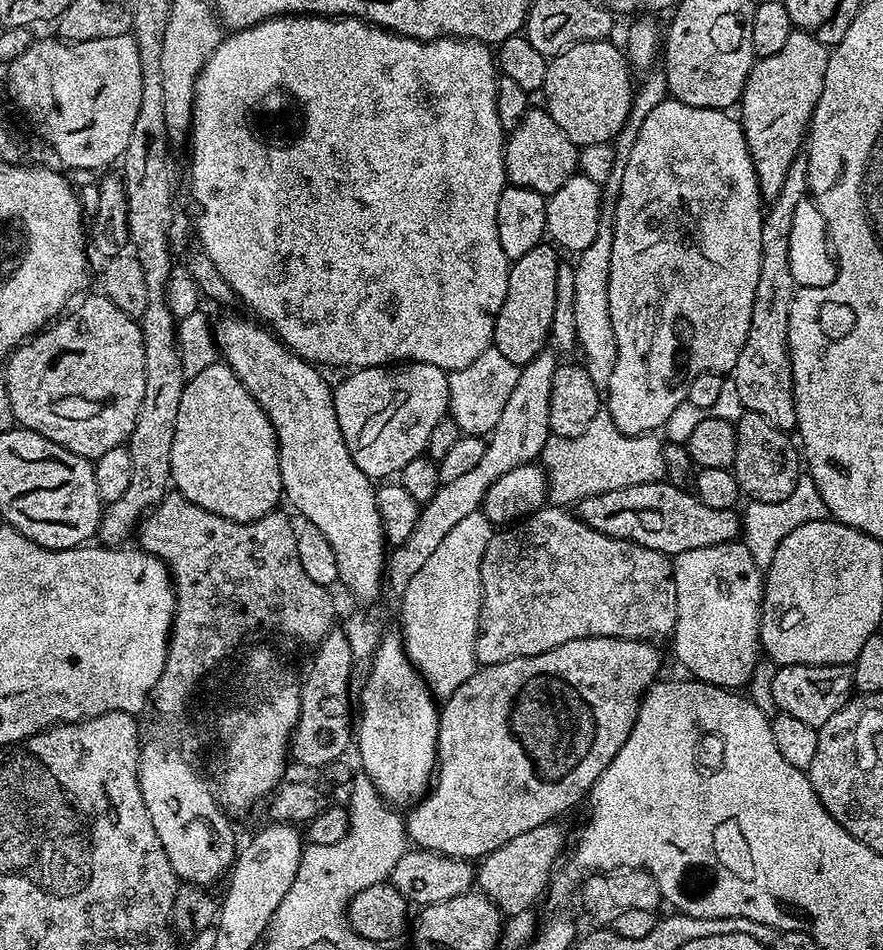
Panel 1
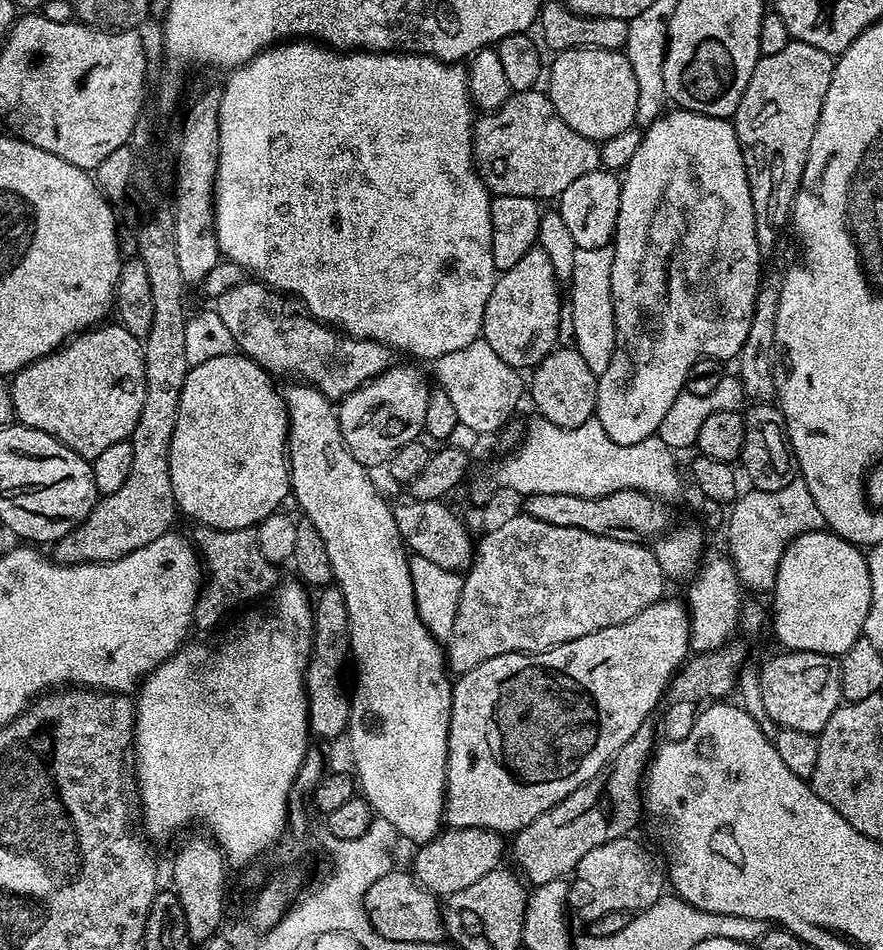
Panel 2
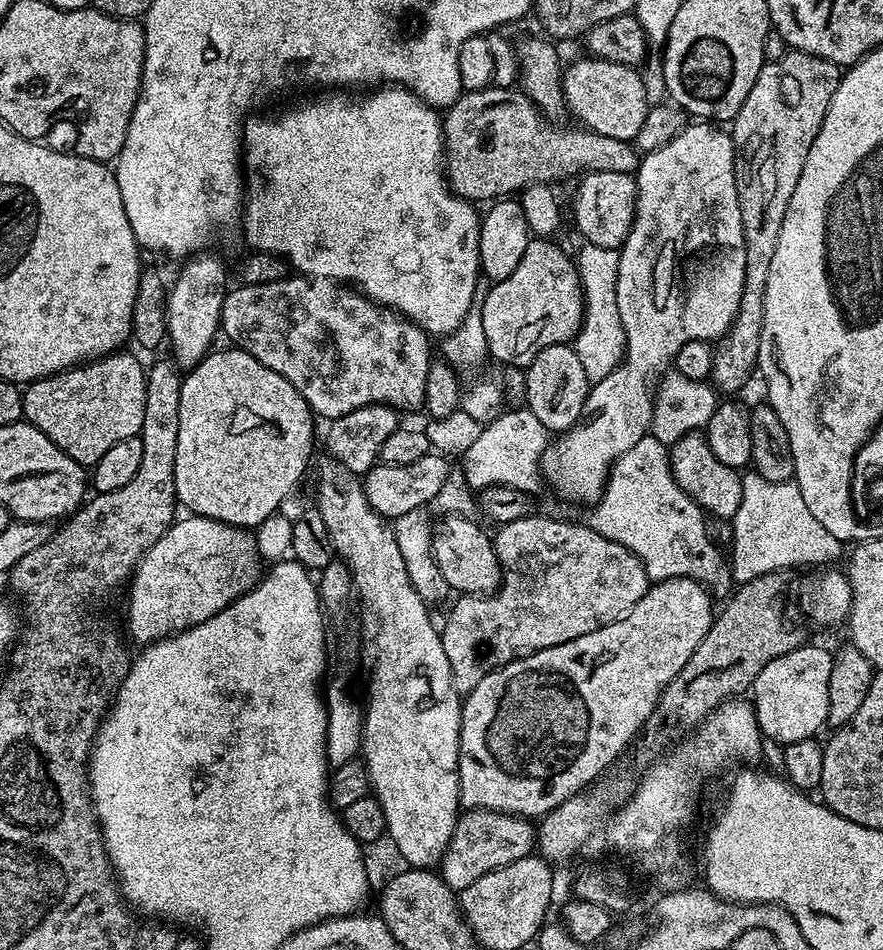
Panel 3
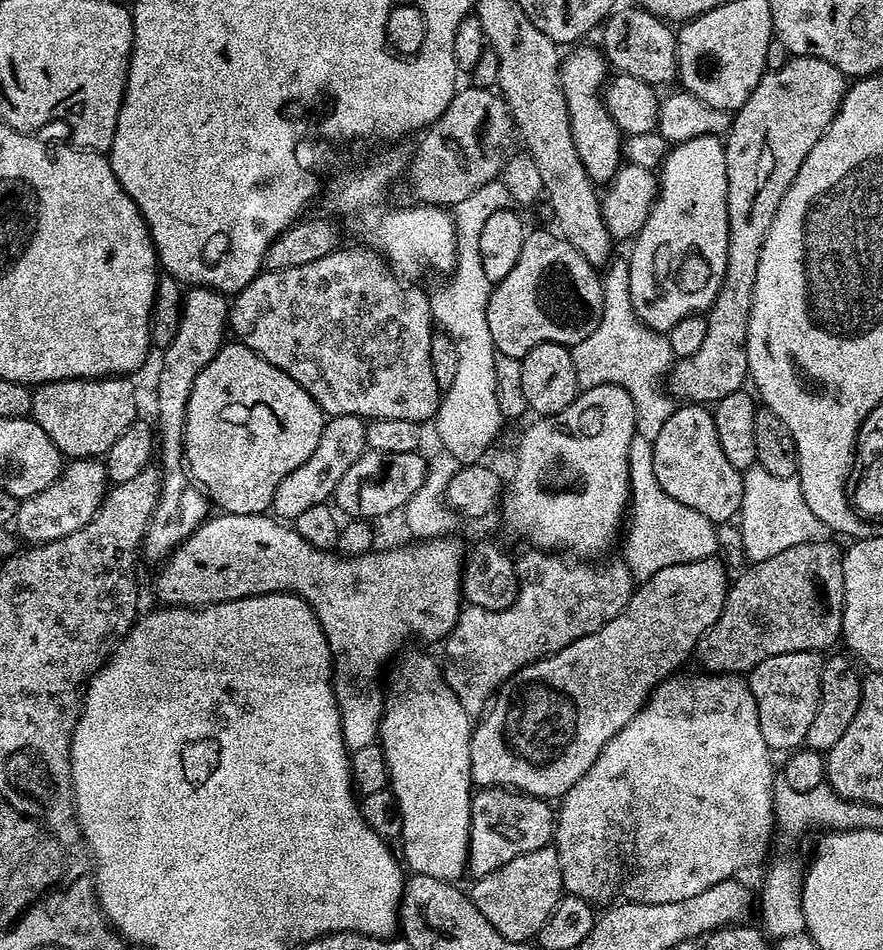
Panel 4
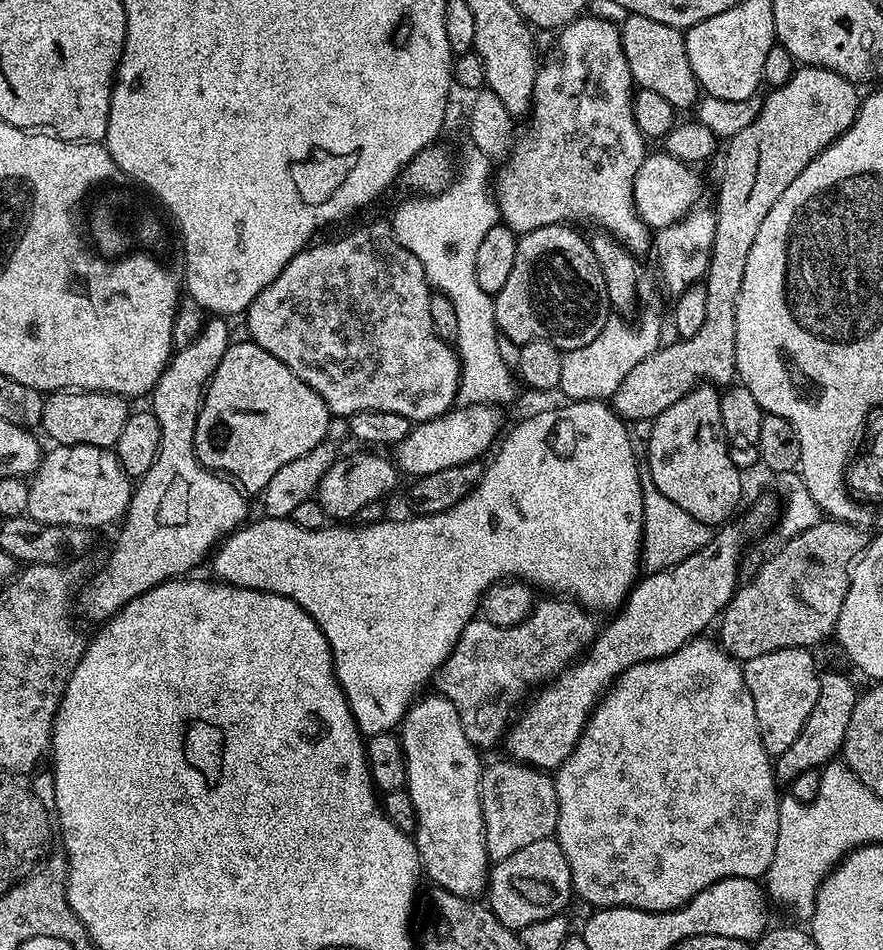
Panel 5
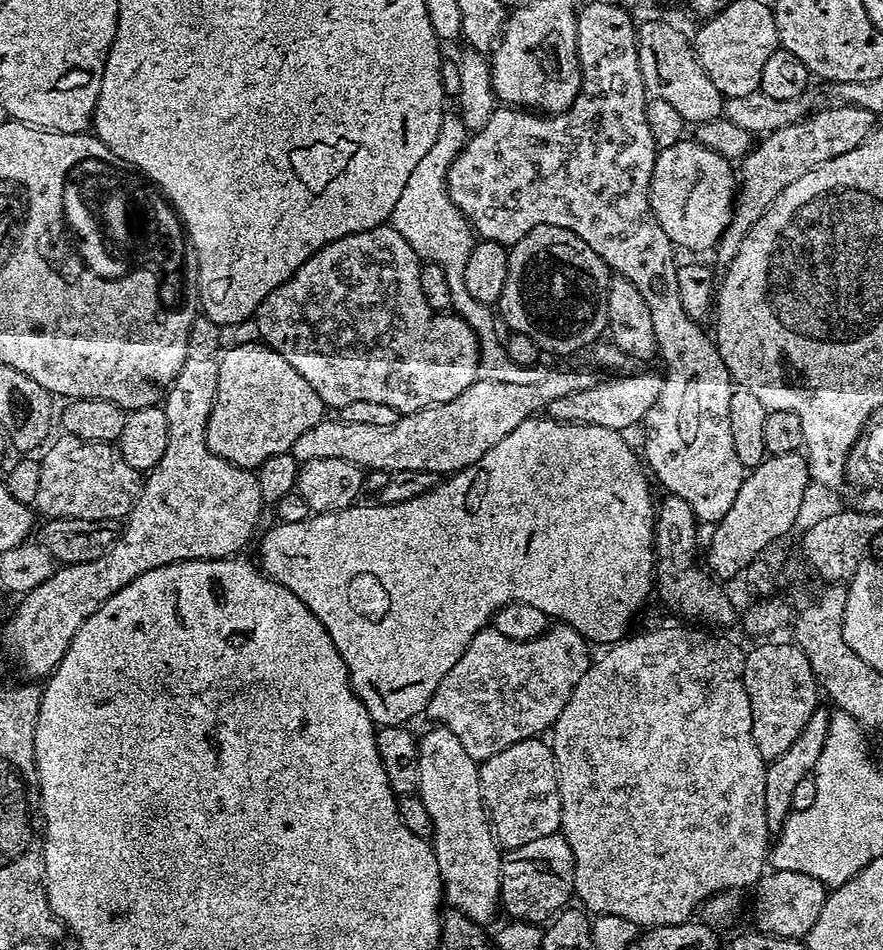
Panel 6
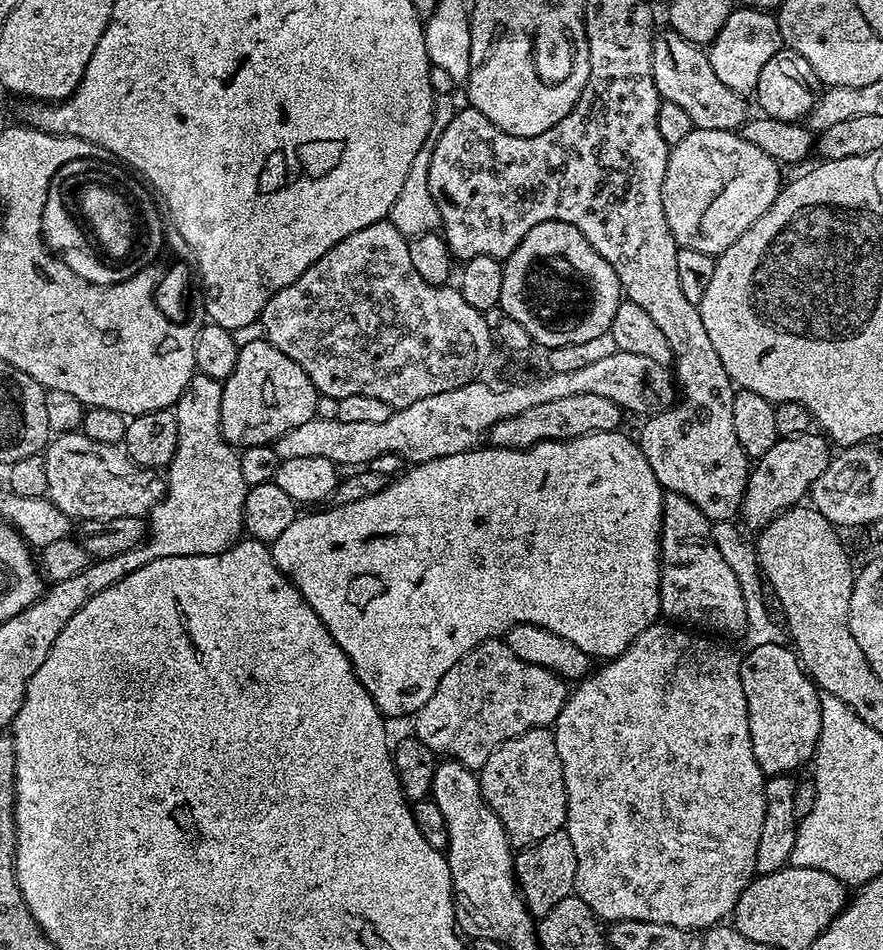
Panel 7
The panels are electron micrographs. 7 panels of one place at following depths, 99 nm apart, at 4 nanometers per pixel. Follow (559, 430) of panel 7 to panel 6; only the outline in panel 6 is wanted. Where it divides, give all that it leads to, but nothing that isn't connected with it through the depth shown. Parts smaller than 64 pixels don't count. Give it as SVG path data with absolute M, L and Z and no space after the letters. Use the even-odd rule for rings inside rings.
M659 371L657 372L636 372L633 376L622 376L618 380L608 380L606 382L601 381L596 383L590 388L590 390L578 390L578 394L566 394L566 398L557 398L555 402L550 402L550 406L546 409L547 419L557 420L563 424L589 424L590 426L606 426L606 430L614 430L621 434L627 433L627 428L632 428L639 425L645 418L646 414L650 410L650 406L654 406L654 402L658 402L658 394L662 394L662 386L664 385L663 375Z

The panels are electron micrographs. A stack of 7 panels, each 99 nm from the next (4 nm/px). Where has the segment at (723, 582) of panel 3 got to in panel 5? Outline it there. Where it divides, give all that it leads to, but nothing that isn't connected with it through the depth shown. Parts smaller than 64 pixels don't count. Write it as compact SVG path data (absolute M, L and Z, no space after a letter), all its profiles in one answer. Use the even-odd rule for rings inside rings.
M647 466L640 469L640 485L642 486L642 506L644 507L644 529L640 539L640 563L645 573L661 572L667 568L678 566L690 554L702 550L706 542L714 534L707 524L698 522L698 518L690 518L682 506L670 502L658 486L654 486L654 478Z

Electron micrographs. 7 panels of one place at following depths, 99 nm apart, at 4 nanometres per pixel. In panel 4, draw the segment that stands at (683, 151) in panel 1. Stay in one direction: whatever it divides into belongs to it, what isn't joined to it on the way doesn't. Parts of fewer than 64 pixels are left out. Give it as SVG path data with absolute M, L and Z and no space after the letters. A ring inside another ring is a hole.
M703 136L690 138L690 142L682 142L669 151L658 169L658 191L648 220L631 241L632 256L627 257L630 300L637 318L655 332L666 334L689 316L707 313L726 278L730 222L726 210L724 146L725 141L719 136ZM620 385L585 388L574 402L570 402L570 406L566 406L566 410L553 416L536 418L520 440L512 481L507 481L502 493L502 510L504 508L504 520L509 530L516 536L533 540L536 546L563 550L580 558L603 557L603 552L615 540L617 543L630 503L628 455L630 442L635 436L634 402L631 394Z

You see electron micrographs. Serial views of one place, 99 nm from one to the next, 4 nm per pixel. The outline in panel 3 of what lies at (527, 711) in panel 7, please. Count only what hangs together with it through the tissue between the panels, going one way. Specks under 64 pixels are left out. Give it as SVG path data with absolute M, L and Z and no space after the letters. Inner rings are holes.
M533 514L526 518L518 518L518 522L499 525L495 530L497 532L494 532L494 543L498 562L500 563L499 588L487 596L461 595L457 599L460 601L449 610L448 621L442 624L440 634L442 650L446 650L446 658L450 658L452 683L464 694L469 692L474 686L478 686L478 682L482 682L484 675L492 671L493 668L499 668L502 664L509 664L511 660L519 660L521 656L534 654L538 650L546 650L550 646L562 646L562 642L570 642L574 638L582 638L582 634L590 634L594 630L598 630L602 625L622 618L639 602L642 594L646 594L646 590L650 586L650 581L646 574L646 566L642 564L640 559L630 550L626 550L626 546L622 546L613 540L602 538L602 534L598 534L593 528L589 528L587 523L571 524L568 520L551 520L548 516Z

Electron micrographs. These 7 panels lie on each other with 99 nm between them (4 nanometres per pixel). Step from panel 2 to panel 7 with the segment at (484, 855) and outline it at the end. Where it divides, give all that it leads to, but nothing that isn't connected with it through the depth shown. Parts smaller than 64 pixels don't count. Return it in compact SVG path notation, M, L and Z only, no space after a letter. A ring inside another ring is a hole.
M551 727L532 728L520 736L502 742L502 746L493 750L478 770L478 779L485 802L502 822L513 849L519 850L530 844L537 844L539 840L546 838L546 834L554 834L565 827L568 818L566 782L562 774L562 758L558 758L556 733Z

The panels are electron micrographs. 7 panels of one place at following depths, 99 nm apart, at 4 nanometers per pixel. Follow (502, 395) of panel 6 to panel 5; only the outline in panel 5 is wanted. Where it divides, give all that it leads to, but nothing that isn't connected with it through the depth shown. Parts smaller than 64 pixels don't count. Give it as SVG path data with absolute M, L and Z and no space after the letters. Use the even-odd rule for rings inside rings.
M470 404L456 406L432 420L413 423L410 434L394 445L394 463L401 473L411 478L435 474L438 470L462 466L463 463L479 461L488 447L497 443L500 432L500 412L496 406Z

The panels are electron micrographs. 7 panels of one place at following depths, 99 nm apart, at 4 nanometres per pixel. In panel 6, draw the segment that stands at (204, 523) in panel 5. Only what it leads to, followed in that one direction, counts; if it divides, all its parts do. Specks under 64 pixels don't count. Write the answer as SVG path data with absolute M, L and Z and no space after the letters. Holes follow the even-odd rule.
M189 356L182 370L178 370L178 378L174 378L162 401L166 422L170 426L170 442L166 442L166 454L162 454L158 466L143 477L140 495L123 521L120 537L109 548L105 548L102 558L94 558L94 562L57 567L52 577L42 582L42 586L34 586L34 590L19 597L20 605L4 628L4 648L16 655L17 666L28 675L25 677L51 676L72 644L74 634L82 630L82 622L86 622L90 614L114 598L122 586L130 586L134 578L146 574L146 570L158 570L158 566L170 566L183 560L226 560L243 553L240 551L251 542L252 535L254 540L260 508L265 507L255 471L239 468L218 458L210 446L206 446L206 422L218 394L219 365L219 359L216 358Z

